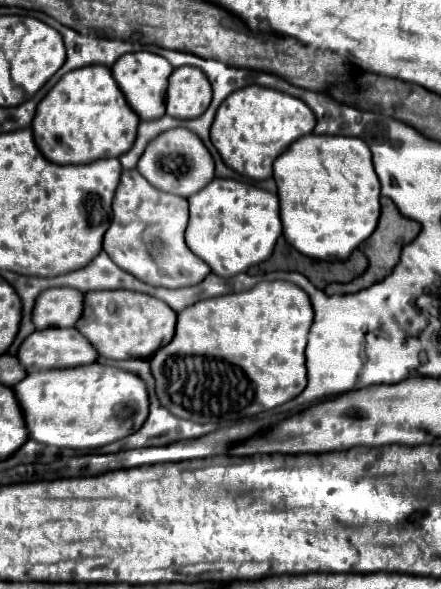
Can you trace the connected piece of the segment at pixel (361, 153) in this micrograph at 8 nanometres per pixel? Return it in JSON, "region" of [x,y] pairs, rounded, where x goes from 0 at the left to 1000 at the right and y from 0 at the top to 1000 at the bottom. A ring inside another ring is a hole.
{"region":[[[692,229],[660,243],[619,277],[619,304],[637,351],[646,406],[687,433],[732,443],[787,440],[855,385],[859,375],[859,304],[841,277],[837,250],[810,233]]]}

